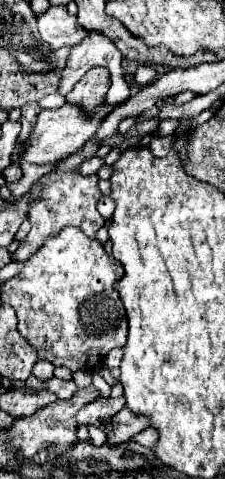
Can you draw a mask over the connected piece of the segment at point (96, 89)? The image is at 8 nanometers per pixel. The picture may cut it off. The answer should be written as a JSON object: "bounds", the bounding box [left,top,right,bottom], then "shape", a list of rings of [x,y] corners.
{"bounds":[67,67,111,111],"shape":[[[93,67],[71,91],[71,95],[67,95],[69,103],[77,103],[81,105],[85,111],[93,111],[103,97],[107,95],[111,87],[109,81],[109,71],[103,67]]]}

